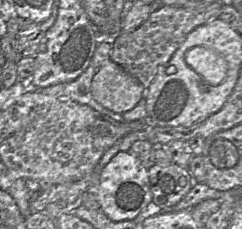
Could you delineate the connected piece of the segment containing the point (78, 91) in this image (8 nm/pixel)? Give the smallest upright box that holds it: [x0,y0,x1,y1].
[37,63,124,122]

